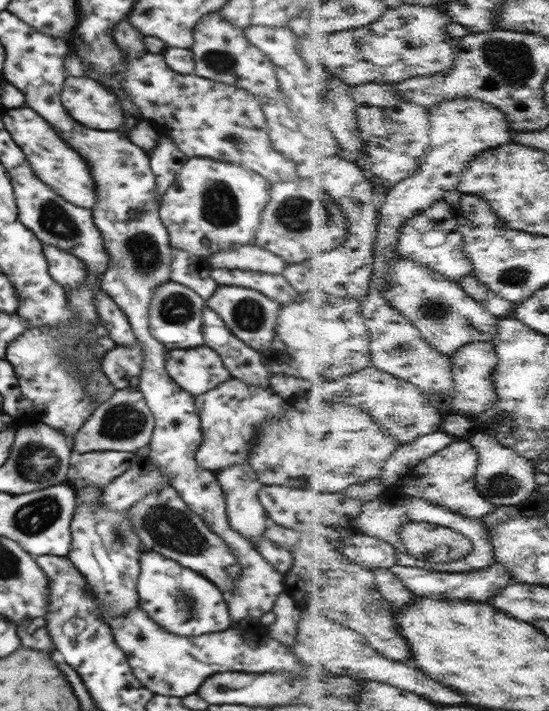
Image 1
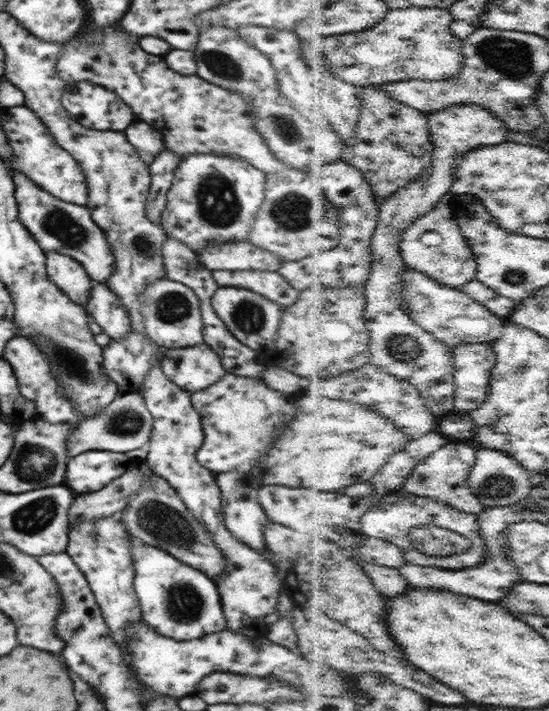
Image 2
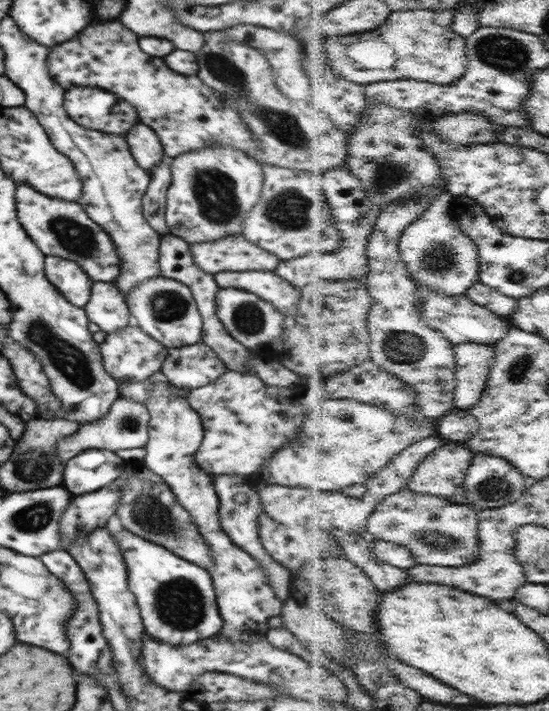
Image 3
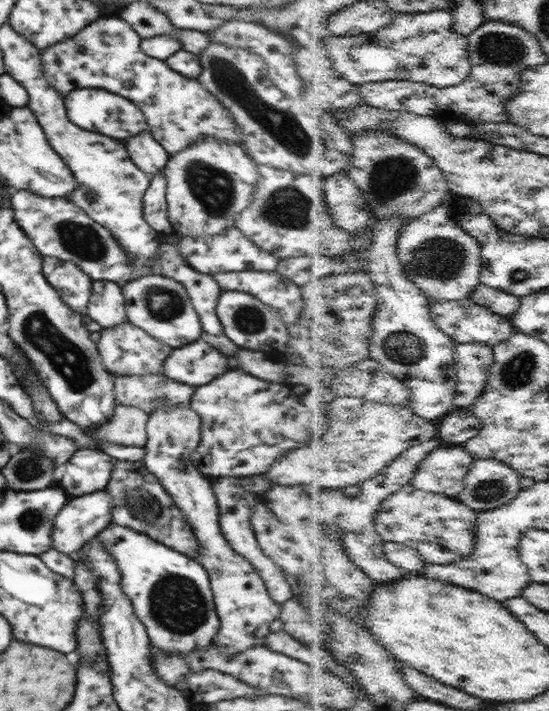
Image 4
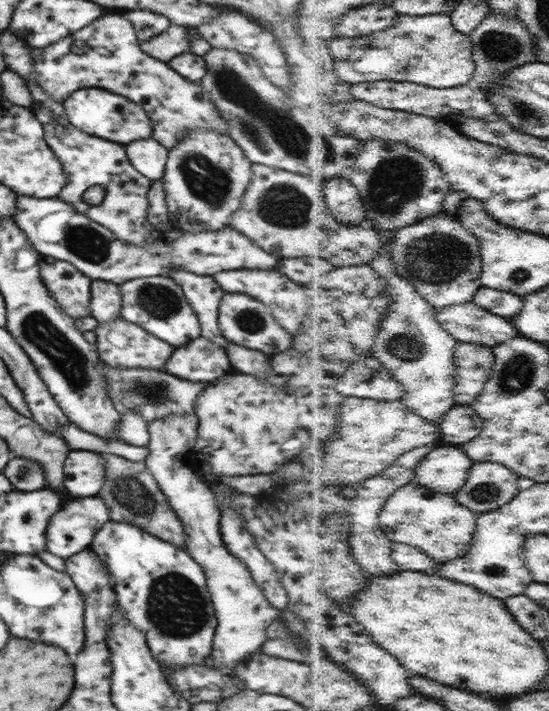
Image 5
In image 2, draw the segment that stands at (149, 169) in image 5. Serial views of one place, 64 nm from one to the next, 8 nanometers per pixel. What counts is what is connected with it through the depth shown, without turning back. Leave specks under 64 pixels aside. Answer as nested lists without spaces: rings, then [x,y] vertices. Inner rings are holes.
[[[144,121],[132,122],[124,134],[148,165],[153,162],[163,148],[162,134]]]

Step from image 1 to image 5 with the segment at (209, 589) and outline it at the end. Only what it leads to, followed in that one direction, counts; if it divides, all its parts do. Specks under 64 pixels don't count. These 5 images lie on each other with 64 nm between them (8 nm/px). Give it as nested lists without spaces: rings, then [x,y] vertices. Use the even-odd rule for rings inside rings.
[[[108,520],[92,539],[90,548],[102,557],[104,564],[114,577],[113,589],[117,604],[124,611],[125,618],[137,629],[146,634],[147,645],[154,661],[161,665],[195,666],[200,664],[212,651],[214,634],[218,625],[212,604],[211,594],[206,586],[204,569],[185,551],[146,530],[132,526],[128,522]]]

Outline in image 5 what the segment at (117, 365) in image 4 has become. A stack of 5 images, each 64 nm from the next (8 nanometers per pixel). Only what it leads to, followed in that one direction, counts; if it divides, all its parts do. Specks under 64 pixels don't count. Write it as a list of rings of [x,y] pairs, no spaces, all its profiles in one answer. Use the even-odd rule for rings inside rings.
[[[122,318],[114,322],[100,322],[95,328],[97,340],[94,346],[97,349],[99,358],[104,364],[112,368],[142,368],[164,370],[164,366],[170,355],[174,352],[175,347],[156,336],[146,332],[137,324],[128,322]]]

